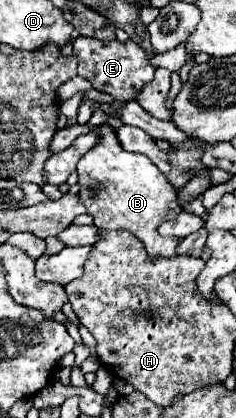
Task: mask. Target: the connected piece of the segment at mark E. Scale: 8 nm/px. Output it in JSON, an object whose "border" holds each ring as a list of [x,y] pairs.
{"border":[[[78,36],[74,40],[74,56],[78,56],[80,60],[78,74],[90,80],[94,88],[110,94],[112,98],[136,98],[142,86],[154,78],[154,66],[150,66],[146,52],[132,40],[126,42],[112,40],[104,44],[100,40]]]}

